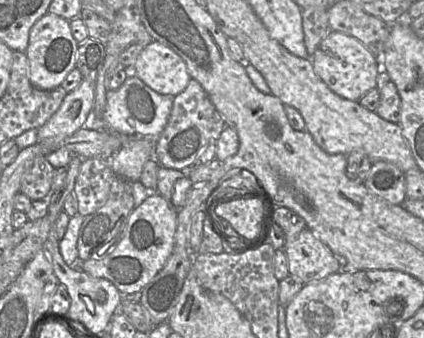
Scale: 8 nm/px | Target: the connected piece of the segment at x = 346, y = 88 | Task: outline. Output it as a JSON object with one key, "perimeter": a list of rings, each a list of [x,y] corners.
{"perimeter":[[[330,31],[310,59],[315,74],[344,99],[359,101],[370,90],[377,88],[377,76],[382,69],[380,59],[352,36]]]}

